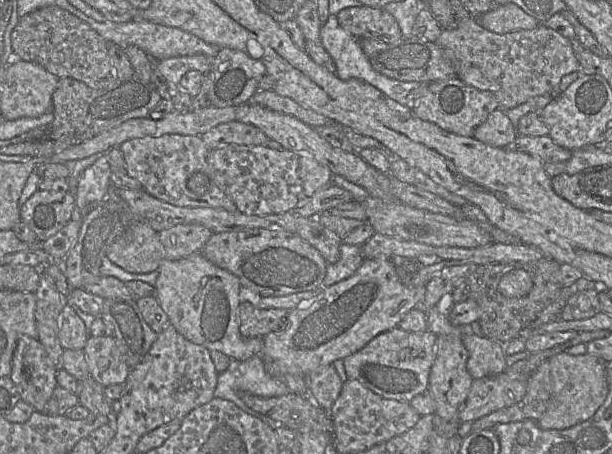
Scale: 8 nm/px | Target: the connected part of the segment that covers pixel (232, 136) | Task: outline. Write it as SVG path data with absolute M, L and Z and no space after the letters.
M236 120L219 124L200 137L210 150L229 144L267 146L269 141L259 128Z

